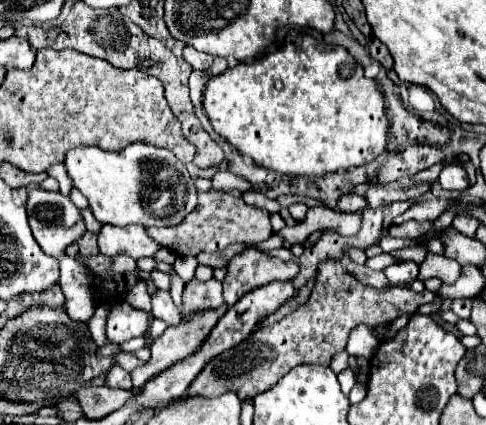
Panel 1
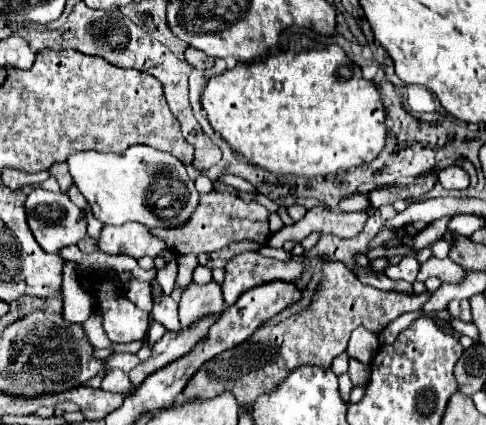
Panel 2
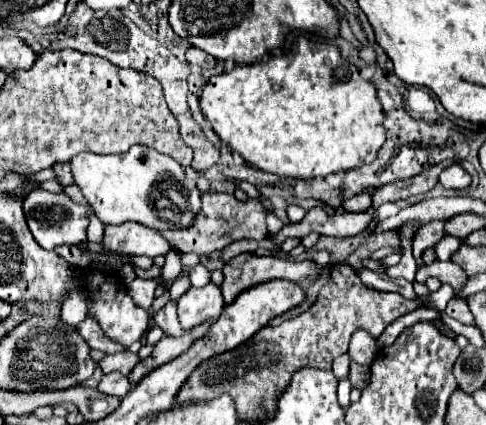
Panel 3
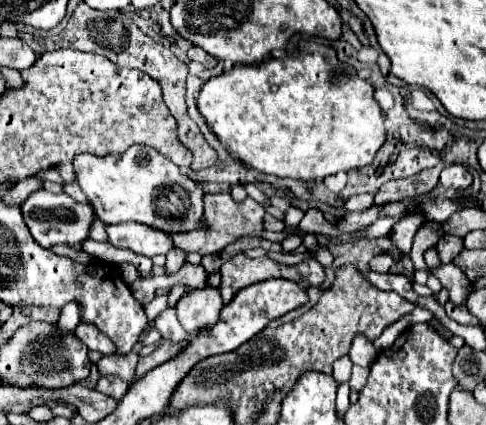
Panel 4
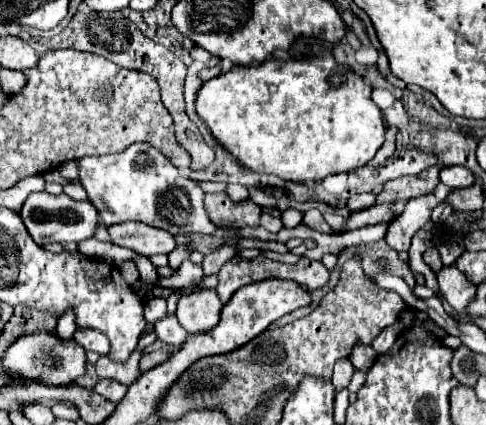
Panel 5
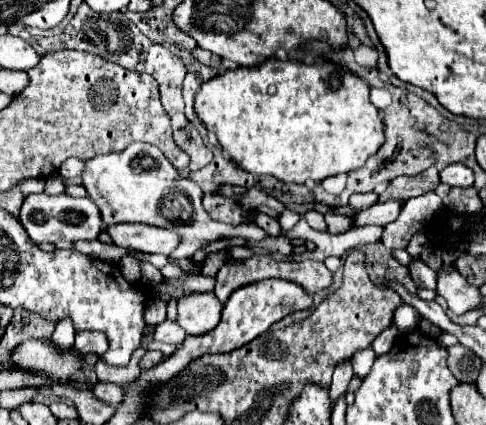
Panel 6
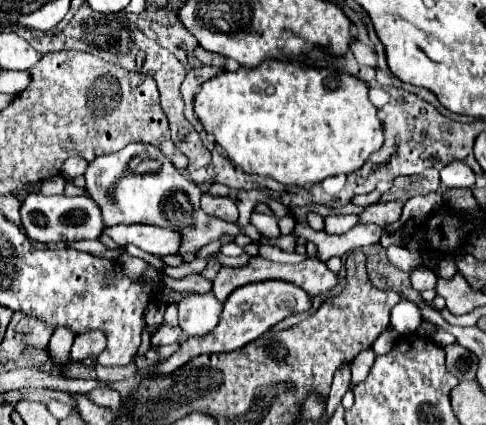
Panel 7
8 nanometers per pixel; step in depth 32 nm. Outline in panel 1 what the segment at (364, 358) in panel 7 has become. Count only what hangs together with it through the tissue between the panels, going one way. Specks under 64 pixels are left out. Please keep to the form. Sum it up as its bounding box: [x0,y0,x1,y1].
[346,324,380,360]

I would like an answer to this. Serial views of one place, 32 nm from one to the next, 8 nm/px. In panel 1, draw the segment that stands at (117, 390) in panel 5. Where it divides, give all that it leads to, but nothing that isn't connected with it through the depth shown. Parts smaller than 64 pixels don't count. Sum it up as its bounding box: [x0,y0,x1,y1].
[104,366,132,390]

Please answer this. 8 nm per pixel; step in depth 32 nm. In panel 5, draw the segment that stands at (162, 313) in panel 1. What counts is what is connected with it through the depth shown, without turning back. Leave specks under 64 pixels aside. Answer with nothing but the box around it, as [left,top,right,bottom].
[154,314,188,348]

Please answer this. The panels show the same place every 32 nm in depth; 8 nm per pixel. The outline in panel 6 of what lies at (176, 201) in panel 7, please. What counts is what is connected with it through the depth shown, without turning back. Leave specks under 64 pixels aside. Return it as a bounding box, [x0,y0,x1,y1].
[82,142,269,256]

